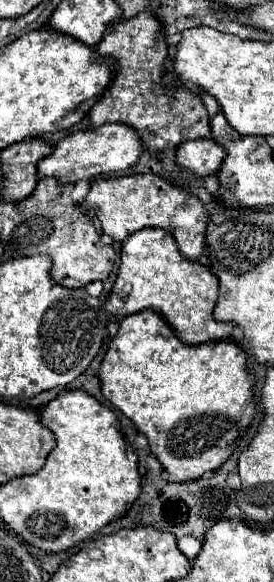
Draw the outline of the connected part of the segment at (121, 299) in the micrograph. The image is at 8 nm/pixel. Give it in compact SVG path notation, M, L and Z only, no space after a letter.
M147 227L133 233L121 247L121 265L105 309L113 315L127 317L143 309L159 313L187 345L201 345L207 341L229 339L235 329L229 321L217 321L213 309L219 297L217 277L201 263L189 261L179 253L179 247L169 231Z

